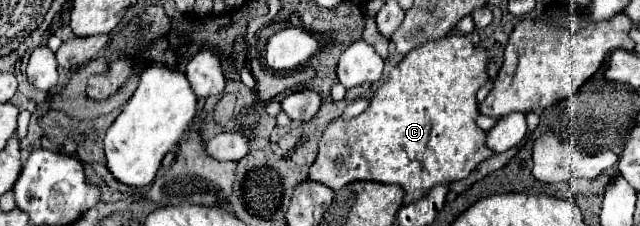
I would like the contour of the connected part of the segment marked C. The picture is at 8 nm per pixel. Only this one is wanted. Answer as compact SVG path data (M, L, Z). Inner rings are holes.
M448 35L448 37L444 37L444 39L430 41L430 43L426 43L426 45L420 45L420 47L416 47L416 49L412 49L412 51L390 71L390 77L386 79L386 83L380 85L380 87L374 91L374 95L370 97L370 105L368 105L368 109L366 109L362 115L358 115L358 117L354 117L354 119L350 119L350 121L342 121L342 119L338 117L338 119L334 119L334 121L326 127L324 137L322 137L322 141L320 141L318 157L316 157L316 161L314 161L314 165L310 167L310 175L308 175L308 177L312 177L314 181L324 183L324 185L330 187L330 189L340 189L340 187L348 185L348 183L354 181L354 179L364 179L364 181L374 179L374 181L380 181L380 183L396 183L396 185L404 187L404 191L406 191L404 205L410 203L410 201L418 201L418 199L424 197L434 185L454 183L454 181L460 181L460 179L468 177L470 171L472 171L478 163L482 163L484 159L496 155L496 151L492 151L492 149L486 145L486 131L476 125L478 105L476 105L476 99L474 99L474 97L476 97L476 91L478 91L482 85L486 85L488 79L490 79L490 75L488 75L488 63L490 63L490 51L484 49L484 47L474 47L474 45L470 43L470 39L466 39L466 35Z

